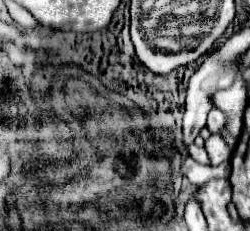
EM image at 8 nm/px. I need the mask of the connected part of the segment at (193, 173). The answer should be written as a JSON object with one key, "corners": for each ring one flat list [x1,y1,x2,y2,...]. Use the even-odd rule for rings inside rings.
{"corners":[[187,153,183,157,181,165,183,165,183,173,195,185,203,185,209,179,217,179,217,177,227,177,229,175,229,163,221,163,219,167,205,167,205,165,199,165,197,161,193,161]]}

